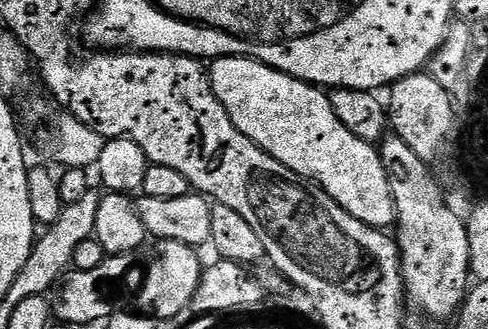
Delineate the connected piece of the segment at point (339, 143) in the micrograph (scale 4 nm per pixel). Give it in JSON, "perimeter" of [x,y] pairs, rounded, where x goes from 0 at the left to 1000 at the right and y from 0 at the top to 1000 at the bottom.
{"perimeter":[[[514,173],[447,176],[430,201],[428,231],[436,277],[461,325],[469,362],[477,362],[484,386],[518,422],[527,447],[559,471],[559,483],[592,508],[592,520],[656,562],[695,626],[715,641],[715,653],[740,666],[740,678],[783,699],[791,699],[793,684],[809,684],[809,611],[801,599],[799,556],[777,477],[777,453],[758,429],[732,422],[723,398],[707,389],[707,374],[699,374],[682,337],[676,292],[660,267],[631,258]]]}

